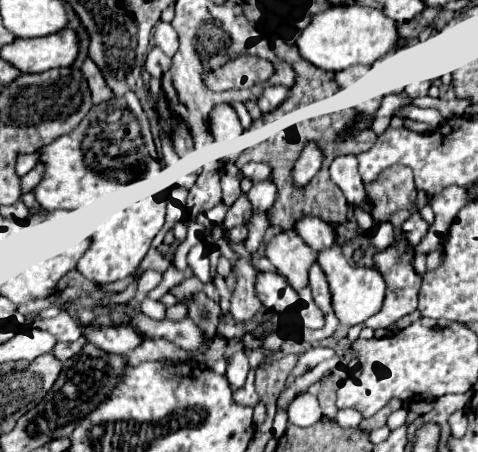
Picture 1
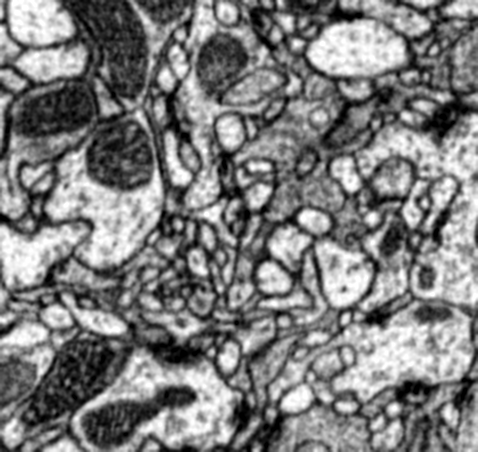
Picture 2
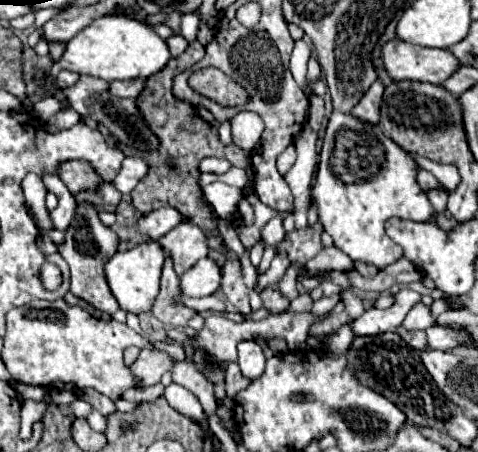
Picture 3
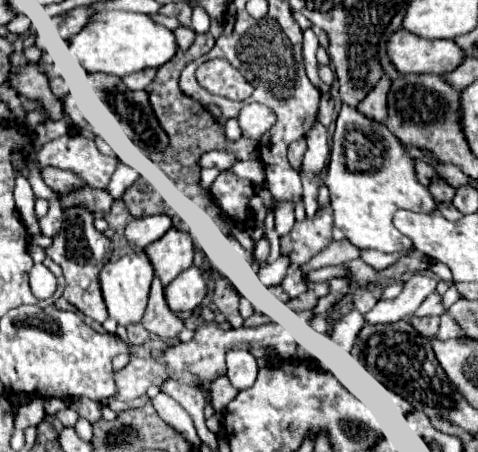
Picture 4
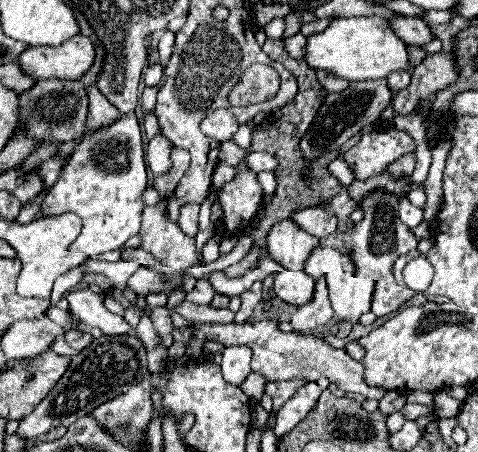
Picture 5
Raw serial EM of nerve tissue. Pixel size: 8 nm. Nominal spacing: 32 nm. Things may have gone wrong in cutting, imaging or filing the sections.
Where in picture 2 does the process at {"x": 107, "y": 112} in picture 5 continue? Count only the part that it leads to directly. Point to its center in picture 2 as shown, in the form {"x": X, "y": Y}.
{"x": 108, "y": 107}

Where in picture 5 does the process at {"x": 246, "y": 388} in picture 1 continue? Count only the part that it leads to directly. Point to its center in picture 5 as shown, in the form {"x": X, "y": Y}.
{"x": 255, "y": 386}

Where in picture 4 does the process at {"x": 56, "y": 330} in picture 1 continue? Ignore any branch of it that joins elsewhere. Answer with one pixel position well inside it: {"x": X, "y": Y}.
{"x": 432, "y": 307}

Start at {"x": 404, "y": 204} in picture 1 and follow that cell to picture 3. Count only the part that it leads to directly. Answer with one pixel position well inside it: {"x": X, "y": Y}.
{"x": 78, "y": 176}

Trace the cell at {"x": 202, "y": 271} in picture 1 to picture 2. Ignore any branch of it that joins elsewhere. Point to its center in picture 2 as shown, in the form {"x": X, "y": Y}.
{"x": 196, "y": 258}

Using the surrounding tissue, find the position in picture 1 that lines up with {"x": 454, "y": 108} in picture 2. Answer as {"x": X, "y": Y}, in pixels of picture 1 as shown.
{"x": 459, "y": 119}

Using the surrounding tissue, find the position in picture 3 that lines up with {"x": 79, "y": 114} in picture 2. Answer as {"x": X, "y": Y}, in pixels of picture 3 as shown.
{"x": 398, "y": 114}

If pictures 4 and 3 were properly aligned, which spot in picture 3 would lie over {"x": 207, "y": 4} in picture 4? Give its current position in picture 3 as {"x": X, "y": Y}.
{"x": 197, "y": 13}

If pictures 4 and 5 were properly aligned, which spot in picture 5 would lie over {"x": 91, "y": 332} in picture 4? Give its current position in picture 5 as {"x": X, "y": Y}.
{"x": 387, "y": 326}

